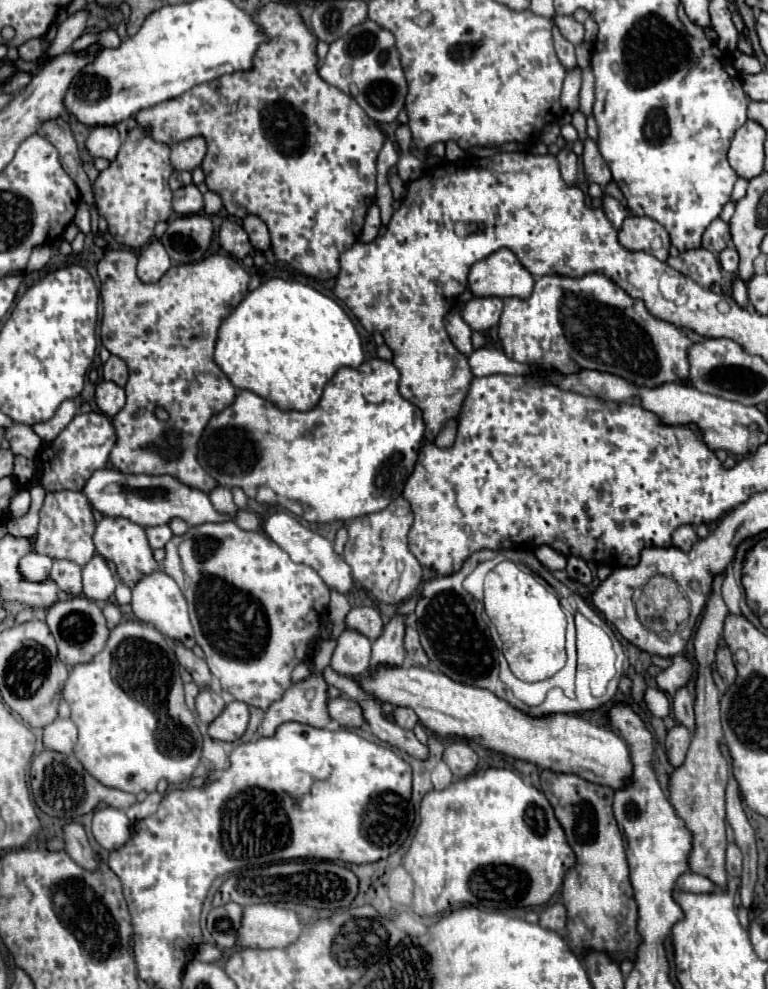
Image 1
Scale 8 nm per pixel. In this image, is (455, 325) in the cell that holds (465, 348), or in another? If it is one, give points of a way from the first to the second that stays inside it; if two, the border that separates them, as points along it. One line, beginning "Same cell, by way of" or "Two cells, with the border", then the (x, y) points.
Same cell, by way of (463, 335)

